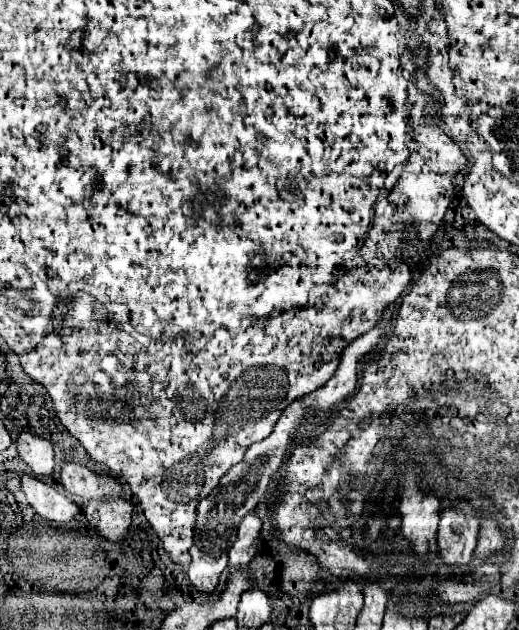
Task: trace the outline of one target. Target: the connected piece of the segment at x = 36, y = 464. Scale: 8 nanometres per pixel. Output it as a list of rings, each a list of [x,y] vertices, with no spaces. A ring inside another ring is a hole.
[[[24,430],[16,438],[20,458],[30,466],[36,476],[50,476],[54,470],[54,450],[52,442],[36,436],[30,430]]]

